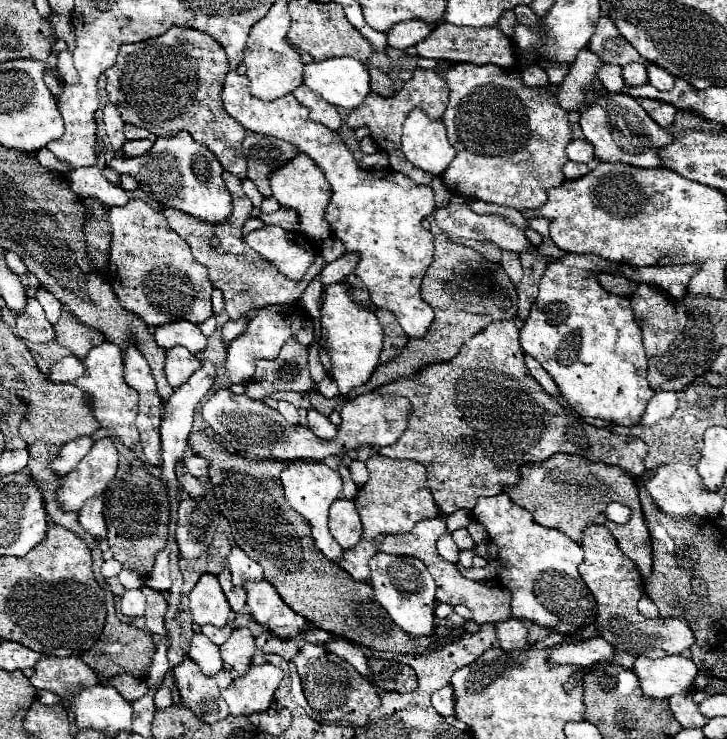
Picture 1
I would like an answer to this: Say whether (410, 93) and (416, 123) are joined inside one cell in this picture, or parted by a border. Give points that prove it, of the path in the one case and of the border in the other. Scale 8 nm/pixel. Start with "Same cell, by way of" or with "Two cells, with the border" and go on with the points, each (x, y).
Two cells, with the border (433, 175), (416, 167), (406, 159), (402, 151), (402, 127), (406, 122), (407, 116), (413, 110), (423, 111), (434, 121), (441, 119)

